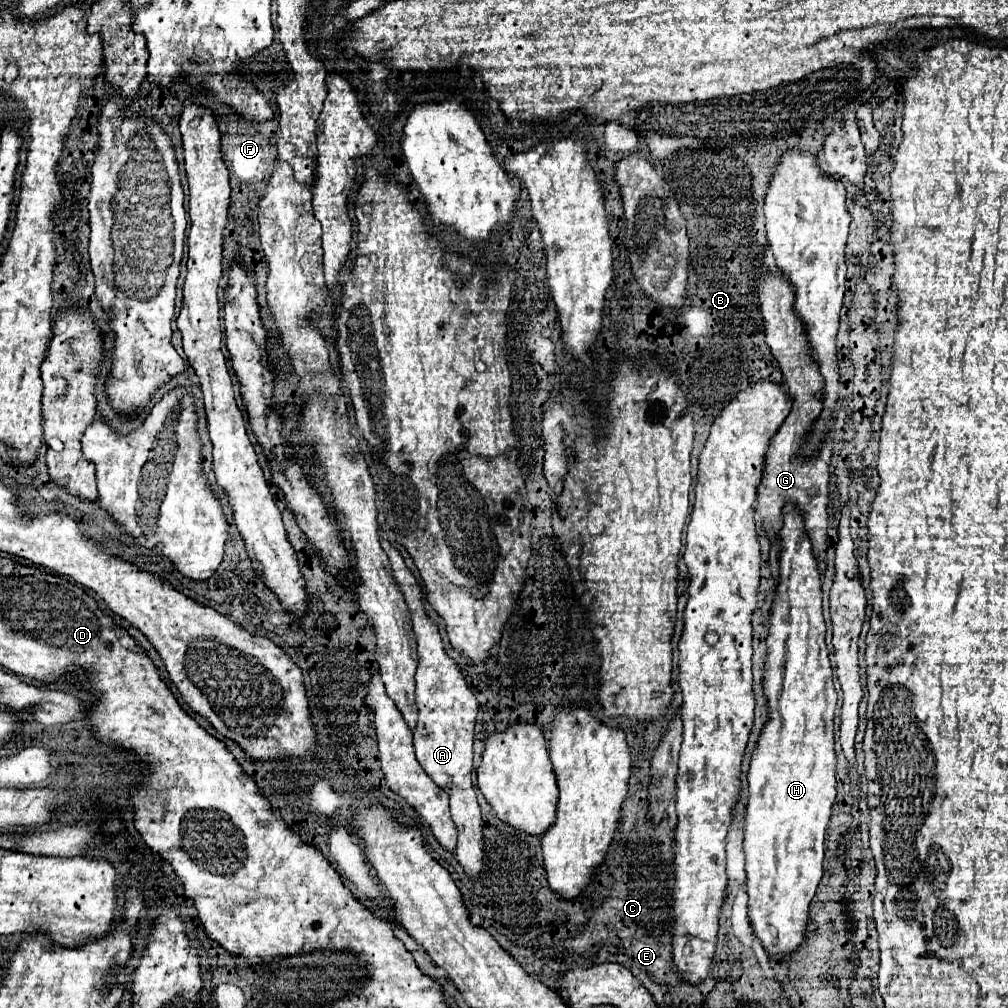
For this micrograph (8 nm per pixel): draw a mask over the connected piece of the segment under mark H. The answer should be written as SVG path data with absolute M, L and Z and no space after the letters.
M786 504L780 538L780 582L770 610L770 634L766 640L768 660L764 670L764 694L768 696L770 720L760 734L748 772L750 796L744 828L748 918L754 928L754 936L760 940L766 954L776 962L784 962L798 952L808 932L808 906L824 876L824 840L836 800L836 752L832 732L836 690L832 684L828 648L824 644L826 624L822 618L822 578L812 544L804 532L804 520L796 506Z

